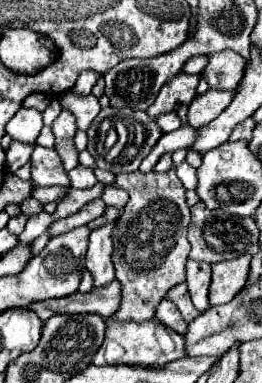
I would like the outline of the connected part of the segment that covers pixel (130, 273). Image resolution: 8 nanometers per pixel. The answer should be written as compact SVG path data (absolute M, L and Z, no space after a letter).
M176 150L172 155L173 166L169 173L129 173L117 175L113 185L129 193L129 201L113 231L113 265L115 277L121 283L121 305L113 315L117 323L135 321L143 323L155 317L155 309L173 285L185 281L185 261L189 257L187 227L191 209L185 199L185 187L177 179L176 167L186 157L187 150Z

